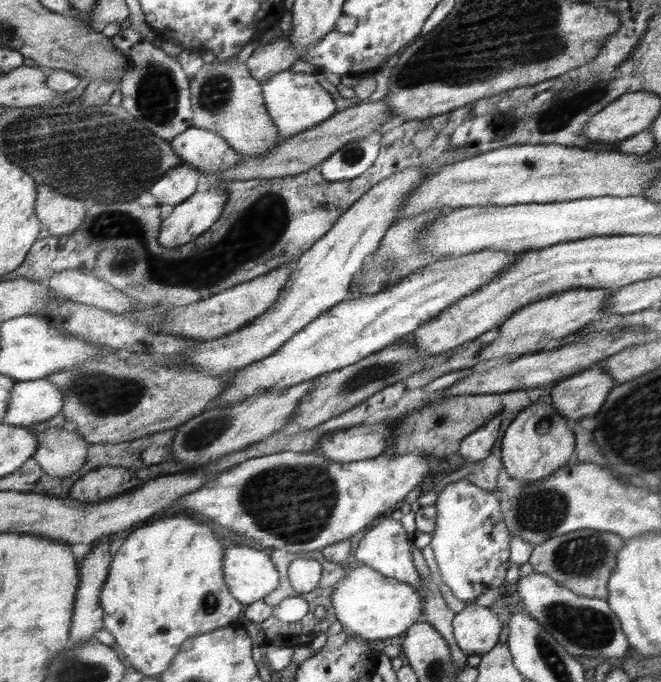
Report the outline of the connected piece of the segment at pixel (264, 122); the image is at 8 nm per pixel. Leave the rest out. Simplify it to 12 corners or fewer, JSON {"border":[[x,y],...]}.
{"border":[[237,58],[190,78],[193,126],[239,153],[280,139],[264,87]]}

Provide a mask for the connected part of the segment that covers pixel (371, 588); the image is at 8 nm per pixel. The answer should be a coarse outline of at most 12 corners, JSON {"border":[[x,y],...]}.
{"border":[[367,564],[332,593],[346,631],[383,641],[421,621],[411,584]]}

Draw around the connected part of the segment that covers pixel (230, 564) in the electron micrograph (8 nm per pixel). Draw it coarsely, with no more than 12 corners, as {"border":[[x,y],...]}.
{"border":[[248,546],[227,547],[224,573],[242,604],[280,586],[270,556]]}

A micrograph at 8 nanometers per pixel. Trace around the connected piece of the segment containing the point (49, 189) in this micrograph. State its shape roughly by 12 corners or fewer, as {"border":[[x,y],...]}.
{"border":[[39,185],[37,213],[50,234],[82,228],[86,201]]}

